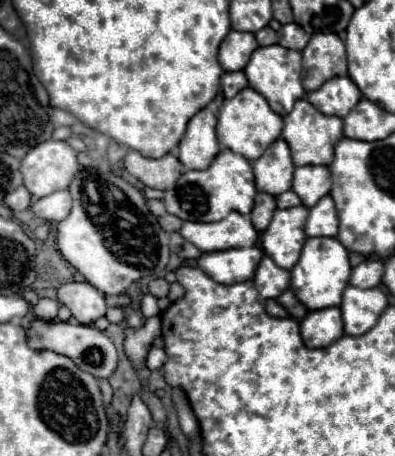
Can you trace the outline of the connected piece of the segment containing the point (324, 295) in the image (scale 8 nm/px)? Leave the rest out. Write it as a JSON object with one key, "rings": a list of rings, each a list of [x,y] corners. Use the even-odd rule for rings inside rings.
{"rings":[[[308,238],[302,256],[296,266],[290,270],[290,290],[308,310],[322,310],[330,306],[340,306],[342,292],[348,286],[350,278],[350,262],[346,248],[336,238]]]}

